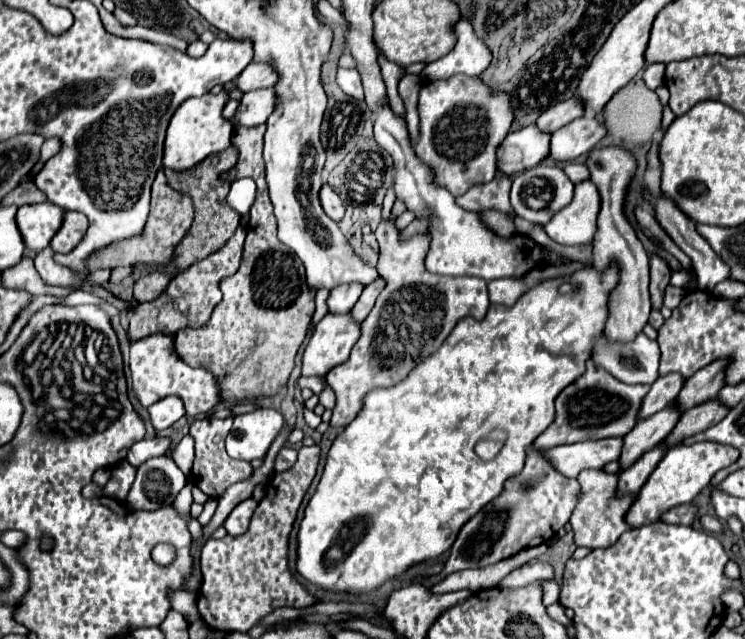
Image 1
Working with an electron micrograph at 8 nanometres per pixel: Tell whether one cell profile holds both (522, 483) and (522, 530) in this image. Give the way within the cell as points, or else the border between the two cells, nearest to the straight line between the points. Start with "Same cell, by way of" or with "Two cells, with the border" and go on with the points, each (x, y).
Same cell, by way of (524, 507)

